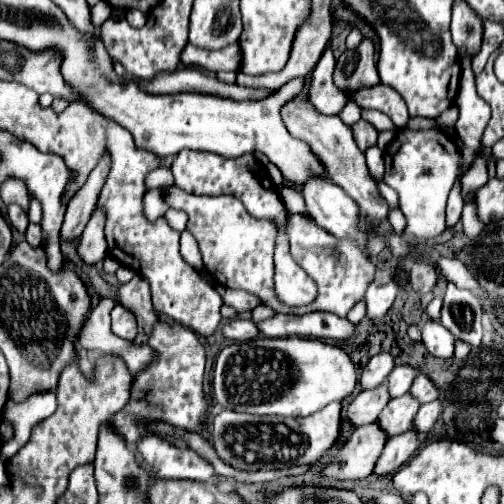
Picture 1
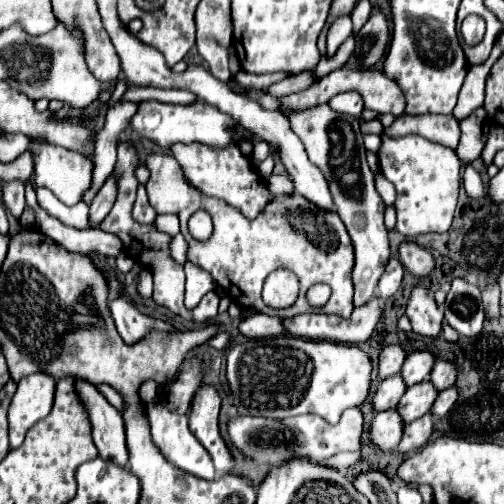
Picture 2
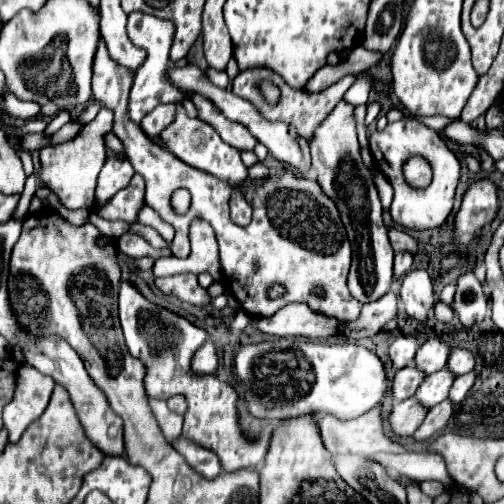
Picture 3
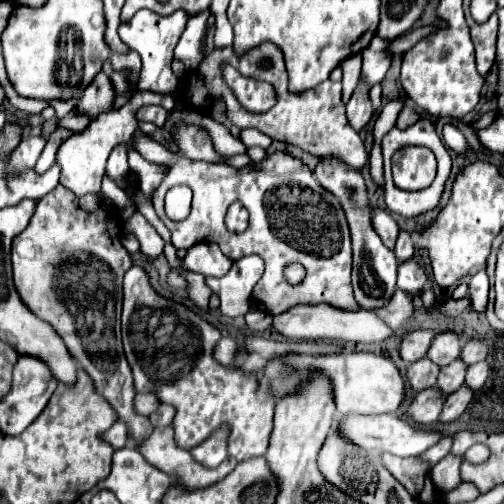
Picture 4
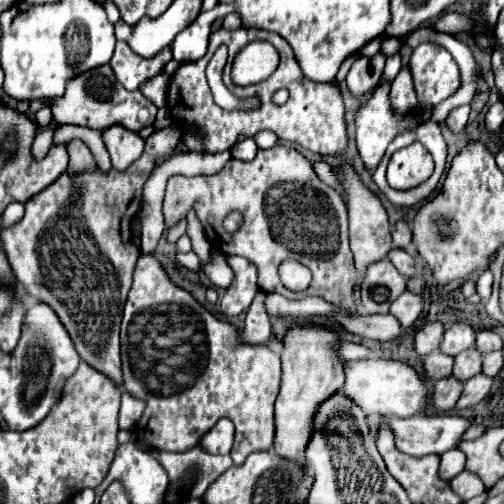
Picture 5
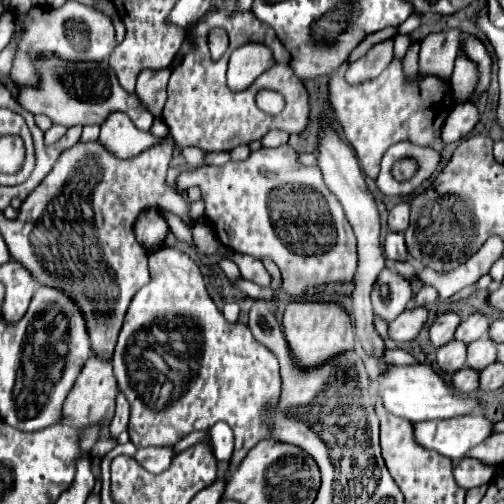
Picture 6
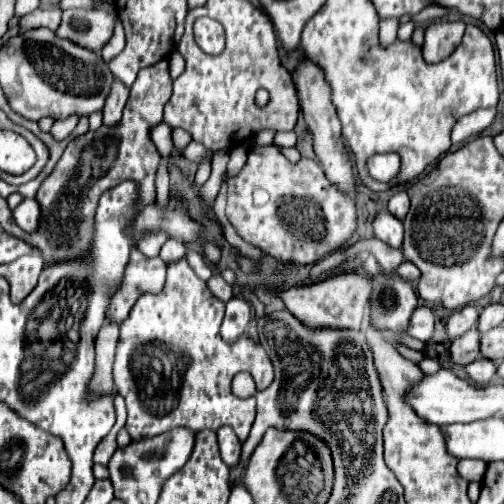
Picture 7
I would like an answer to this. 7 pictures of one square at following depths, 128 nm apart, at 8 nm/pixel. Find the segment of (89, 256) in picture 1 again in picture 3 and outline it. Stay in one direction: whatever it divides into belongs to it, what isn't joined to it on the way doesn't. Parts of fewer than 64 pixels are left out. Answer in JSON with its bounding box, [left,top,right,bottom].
[96,158,134,206]

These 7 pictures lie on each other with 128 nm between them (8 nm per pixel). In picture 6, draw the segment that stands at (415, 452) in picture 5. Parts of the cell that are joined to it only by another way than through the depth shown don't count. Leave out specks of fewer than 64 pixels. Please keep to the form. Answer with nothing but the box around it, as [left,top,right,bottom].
[414,414,492,462]

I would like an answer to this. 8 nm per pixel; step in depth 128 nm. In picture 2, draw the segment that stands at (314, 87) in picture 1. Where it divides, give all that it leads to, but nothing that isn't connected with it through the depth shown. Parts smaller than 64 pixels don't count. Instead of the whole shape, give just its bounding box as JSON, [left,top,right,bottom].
[327,16,364,116]

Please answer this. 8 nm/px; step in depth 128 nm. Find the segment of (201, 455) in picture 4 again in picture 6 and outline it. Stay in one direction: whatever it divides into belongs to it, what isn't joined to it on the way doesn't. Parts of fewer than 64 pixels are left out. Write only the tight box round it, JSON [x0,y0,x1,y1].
[210,422,234,460]

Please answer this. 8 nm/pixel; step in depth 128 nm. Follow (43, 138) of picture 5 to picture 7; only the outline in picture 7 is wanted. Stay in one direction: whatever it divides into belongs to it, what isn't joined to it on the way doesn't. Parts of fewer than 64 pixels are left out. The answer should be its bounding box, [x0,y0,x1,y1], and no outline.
[50,116,78,140]

